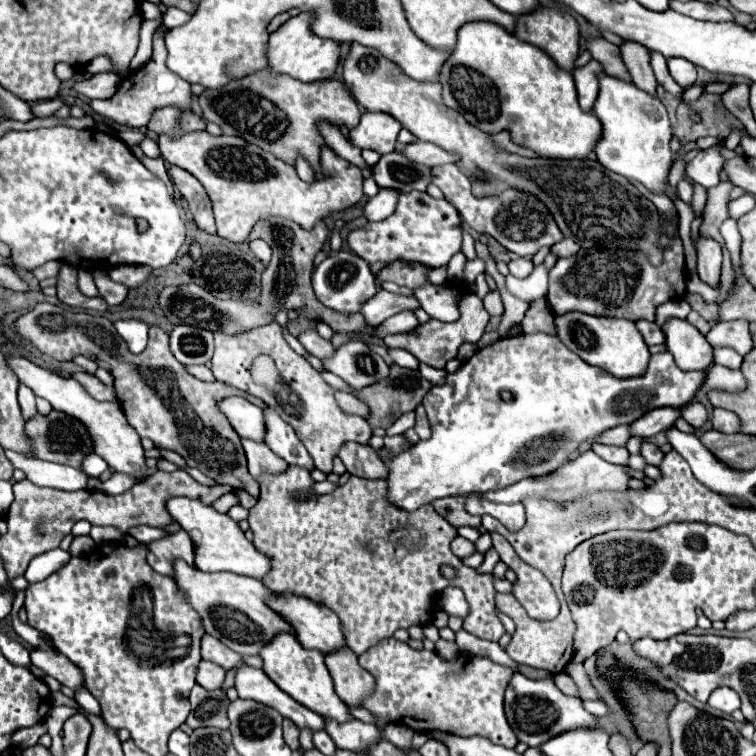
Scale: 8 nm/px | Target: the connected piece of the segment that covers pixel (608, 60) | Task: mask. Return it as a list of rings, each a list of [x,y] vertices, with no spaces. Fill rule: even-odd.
[[[593,38],[587,44],[587,48],[591,50],[591,56],[603,64],[605,74],[615,76],[615,78],[621,78],[625,82],[631,82],[631,74],[625,70],[625,64],[623,64],[619,46],[607,42],[605,38]]]

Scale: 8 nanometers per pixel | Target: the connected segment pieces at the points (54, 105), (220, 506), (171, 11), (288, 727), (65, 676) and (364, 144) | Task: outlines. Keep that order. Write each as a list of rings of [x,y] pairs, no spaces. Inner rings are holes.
[[[61,98],[43,100],[43,102],[37,102],[37,104],[31,104],[31,114],[35,114],[35,118],[47,118],[47,116],[53,116],[61,106],[63,106]]]
[[[223,494],[219,500],[215,500],[213,502],[213,508],[217,510],[217,512],[227,512],[231,506],[235,506],[237,504],[237,498],[233,496],[233,494]]]
[[[165,8],[165,12],[163,12],[163,24],[169,26],[169,28],[175,28],[175,26],[185,24],[191,16],[193,16],[191,12],[185,12],[185,10],[179,10],[179,8]]]
[[[291,720],[283,722],[283,736],[285,736],[285,742],[289,744],[289,748],[297,752],[299,750],[299,728]]]
[[[49,648],[49,650],[33,650],[31,652],[31,662],[33,662],[33,666],[37,666],[45,674],[57,678],[63,686],[67,686],[71,690],[85,688],[81,668],[75,666],[73,662],[69,662],[69,658],[65,658],[61,652],[55,652],[53,648]]]
[[[365,112],[359,124],[349,130],[349,142],[357,148],[369,148],[379,154],[387,154],[395,150],[399,130],[401,124],[397,124],[393,116],[385,116],[379,112]]]

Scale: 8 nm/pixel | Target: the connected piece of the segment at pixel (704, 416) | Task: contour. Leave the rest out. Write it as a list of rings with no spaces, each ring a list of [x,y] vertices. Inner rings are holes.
[[[693,402],[693,404],[685,406],[683,418],[685,418],[693,428],[703,428],[705,422],[709,420],[709,414],[707,414],[707,408],[705,408],[701,402]]]

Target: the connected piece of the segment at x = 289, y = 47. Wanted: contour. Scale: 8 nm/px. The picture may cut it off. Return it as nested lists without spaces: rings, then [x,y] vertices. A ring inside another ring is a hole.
[[[301,12],[299,16],[289,18],[279,30],[275,30],[269,38],[269,48],[267,48],[267,58],[269,58],[269,68],[277,74],[287,74],[295,80],[301,82],[317,82],[317,80],[329,80],[341,58],[341,42],[319,38],[313,34],[311,24],[315,20],[313,12]]]

